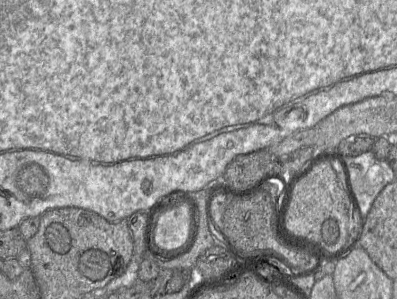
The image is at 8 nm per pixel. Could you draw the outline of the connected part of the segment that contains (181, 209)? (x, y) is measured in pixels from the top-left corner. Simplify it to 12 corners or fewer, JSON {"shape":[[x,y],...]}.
{"shape":[[188,202],[158,219],[155,244],[178,249],[189,241],[195,210]]}

